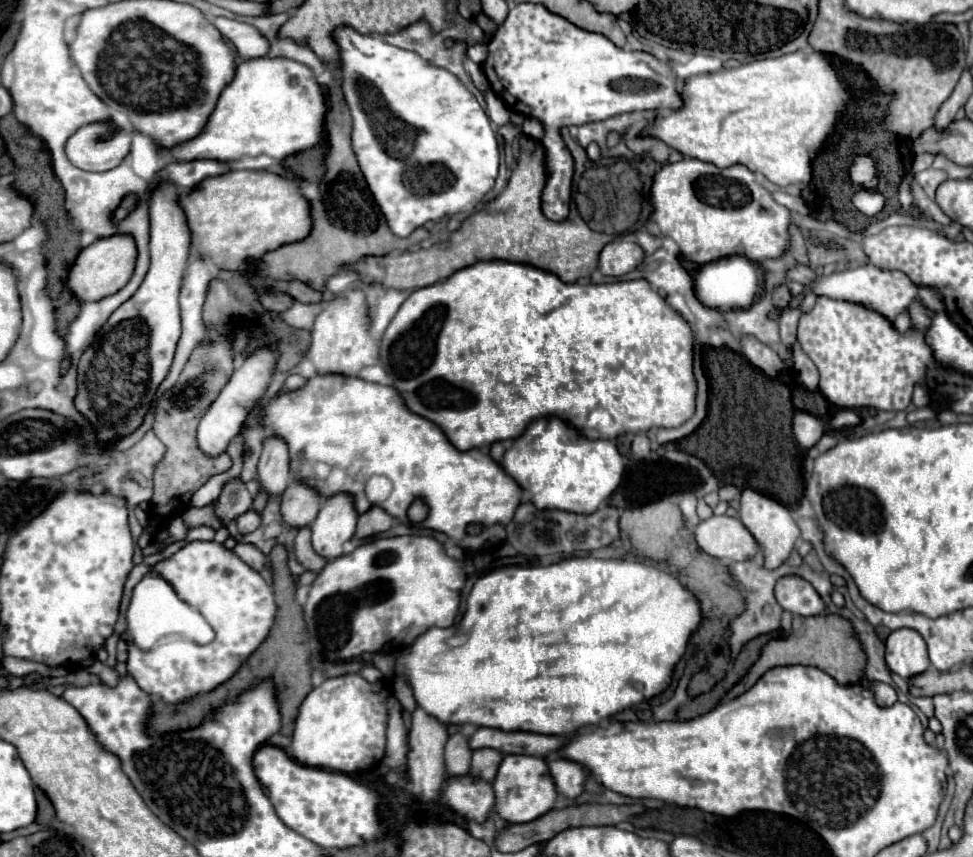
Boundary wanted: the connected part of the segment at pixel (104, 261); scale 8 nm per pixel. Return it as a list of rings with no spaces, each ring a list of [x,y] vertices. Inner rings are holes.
[[[110,235],[110,239],[98,239],[80,251],[80,255],[68,275],[66,285],[82,303],[98,301],[108,295],[114,295],[130,281],[130,275],[134,275],[136,257],[138,257],[138,249],[134,247],[132,235]]]

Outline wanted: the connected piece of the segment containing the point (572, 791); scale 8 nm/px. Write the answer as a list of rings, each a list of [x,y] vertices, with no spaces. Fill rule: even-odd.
[[[554,757],[548,761],[548,767],[552,771],[552,777],[560,795],[574,799],[584,791],[586,769],[580,763],[564,757]]]

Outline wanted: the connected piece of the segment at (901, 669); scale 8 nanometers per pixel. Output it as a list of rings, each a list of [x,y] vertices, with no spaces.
[[[896,629],[886,639],[886,663],[902,679],[920,675],[930,667],[924,639],[914,629]]]

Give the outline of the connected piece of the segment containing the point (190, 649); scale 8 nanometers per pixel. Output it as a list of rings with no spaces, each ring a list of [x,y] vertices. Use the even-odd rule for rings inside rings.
[[[190,541],[168,559],[158,561],[150,571],[162,575],[162,579],[174,587],[176,595],[184,603],[190,603],[206,617],[216,633],[216,639],[208,645],[198,645],[194,641],[172,641],[160,643],[150,651],[142,651],[126,639],[126,667],[136,683],[152,697],[160,697],[166,703],[180,703],[192,695],[212,691],[220,683],[228,681],[258,649],[274,623],[274,593],[258,571],[242,563],[242,559],[238,559],[238,555],[234,555],[234,551],[224,543],[216,541]]]

